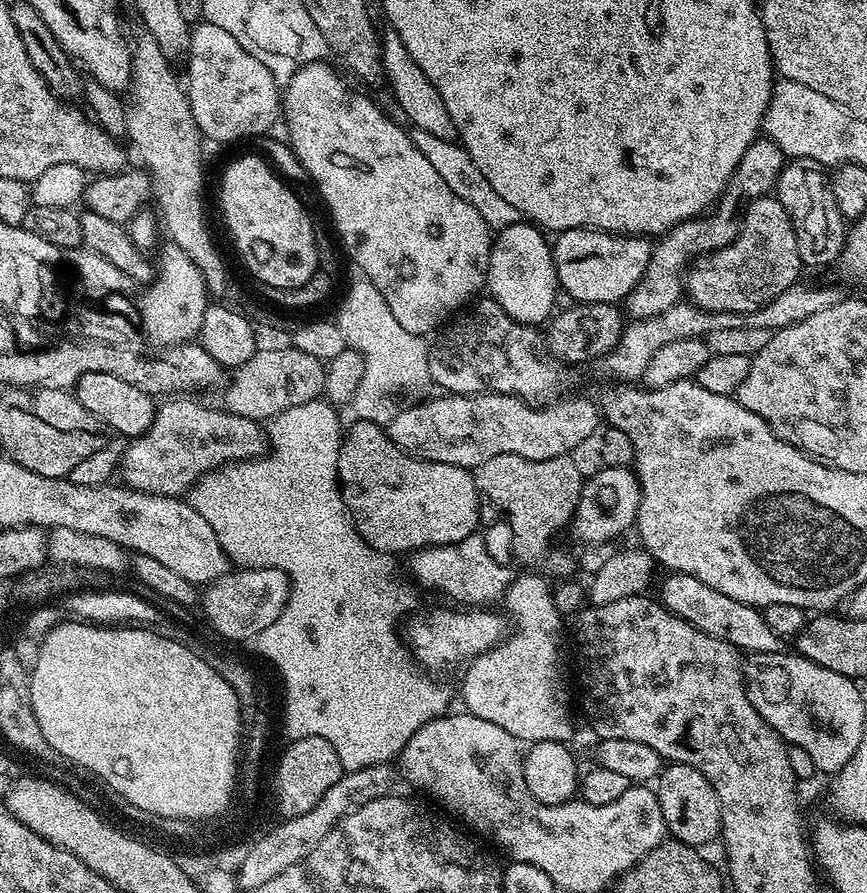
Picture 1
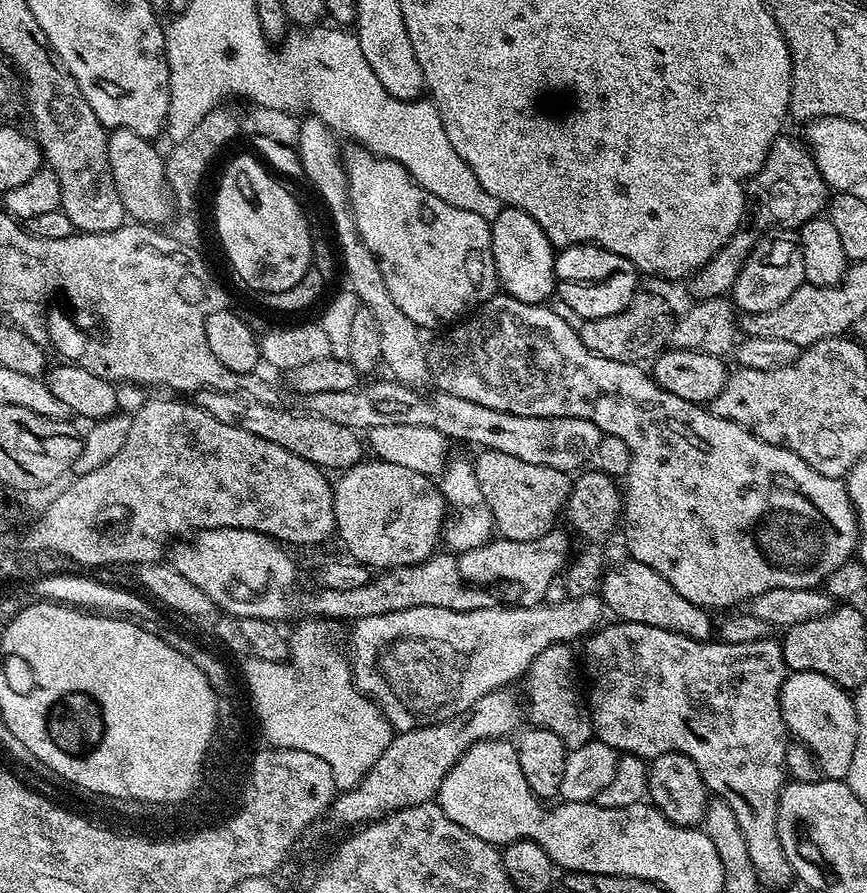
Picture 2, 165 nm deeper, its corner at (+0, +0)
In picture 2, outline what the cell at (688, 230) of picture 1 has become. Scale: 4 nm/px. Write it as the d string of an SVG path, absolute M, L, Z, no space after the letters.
M787 134L776 137L767 158L764 159L764 164L746 184L746 220L747 223L752 223L753 229L741 226L722 245L712 260L708 260L692 273L687 284L689 283L688 292L692 295L693 301L724 296L731 289L740 268L751 254L752 247L756 245L758 234L777 226L788 226L784 224L799 226L808 220L817 219L827 209L830 199L829 186L819 172L811 151L800 140L799 142Z

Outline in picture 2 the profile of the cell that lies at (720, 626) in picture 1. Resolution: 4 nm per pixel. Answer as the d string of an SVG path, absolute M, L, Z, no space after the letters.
M631 558L625 559L625 564L612 568L603 573L598 595L604 601L604 607L613 617L642 622L646 626L658 626L662 630L677 632L695 640L711 641L714 636L714 620L710 617L709 609L699 608L694 602L682 598L658 570L650 570L642 562Z

